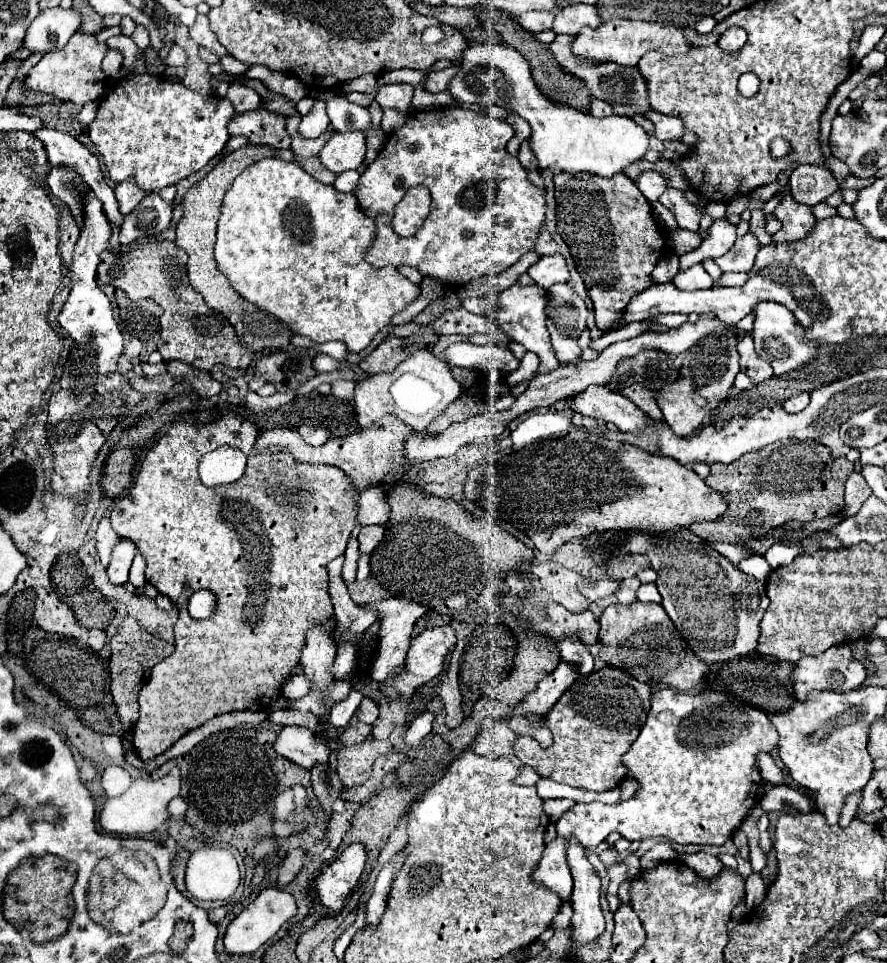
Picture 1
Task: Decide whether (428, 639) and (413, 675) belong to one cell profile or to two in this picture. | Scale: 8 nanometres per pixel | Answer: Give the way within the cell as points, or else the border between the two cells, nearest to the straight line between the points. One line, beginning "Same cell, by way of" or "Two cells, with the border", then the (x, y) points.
Same cell, by way of (421, 653), (420, 679)

